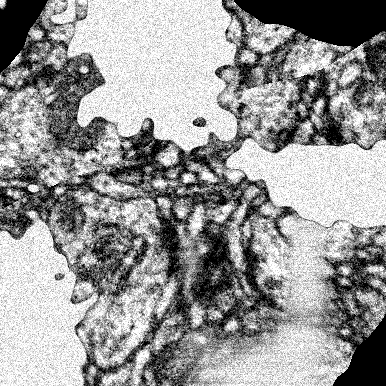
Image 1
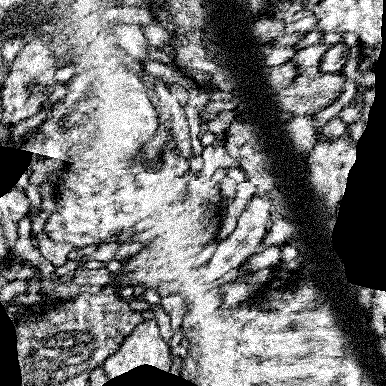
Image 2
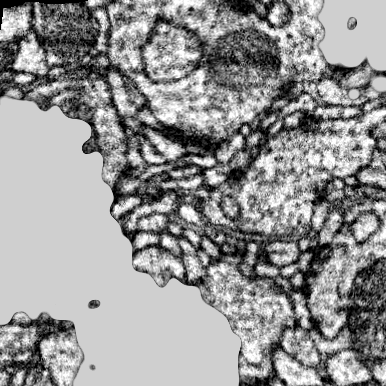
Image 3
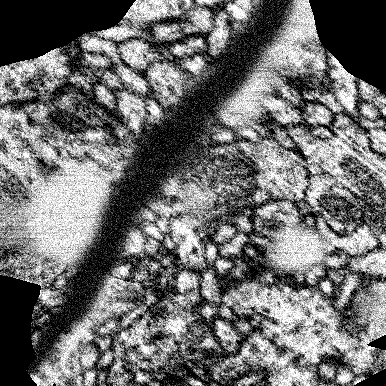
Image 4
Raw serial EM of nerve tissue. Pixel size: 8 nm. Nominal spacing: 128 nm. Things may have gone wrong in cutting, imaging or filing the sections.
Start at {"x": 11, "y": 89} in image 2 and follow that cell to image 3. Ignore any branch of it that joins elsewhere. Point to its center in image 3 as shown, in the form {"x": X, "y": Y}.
{"x": 30, "y": 59}

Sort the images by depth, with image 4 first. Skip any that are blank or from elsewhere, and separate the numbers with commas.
4, 2, 1, 3

